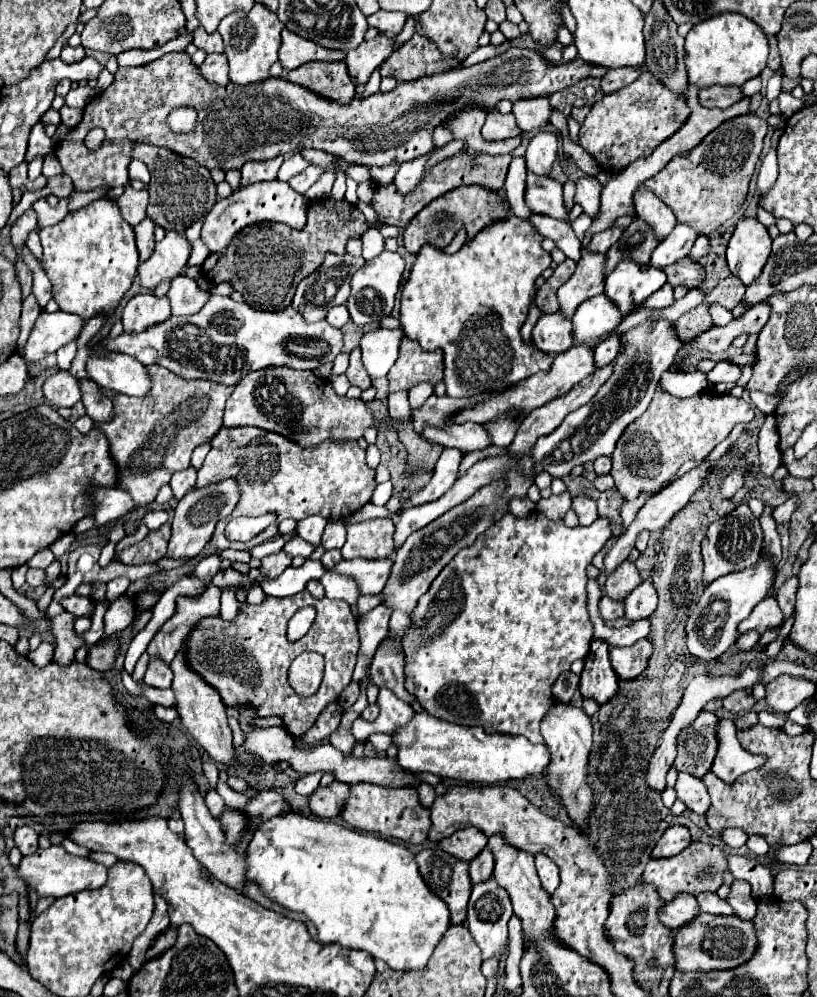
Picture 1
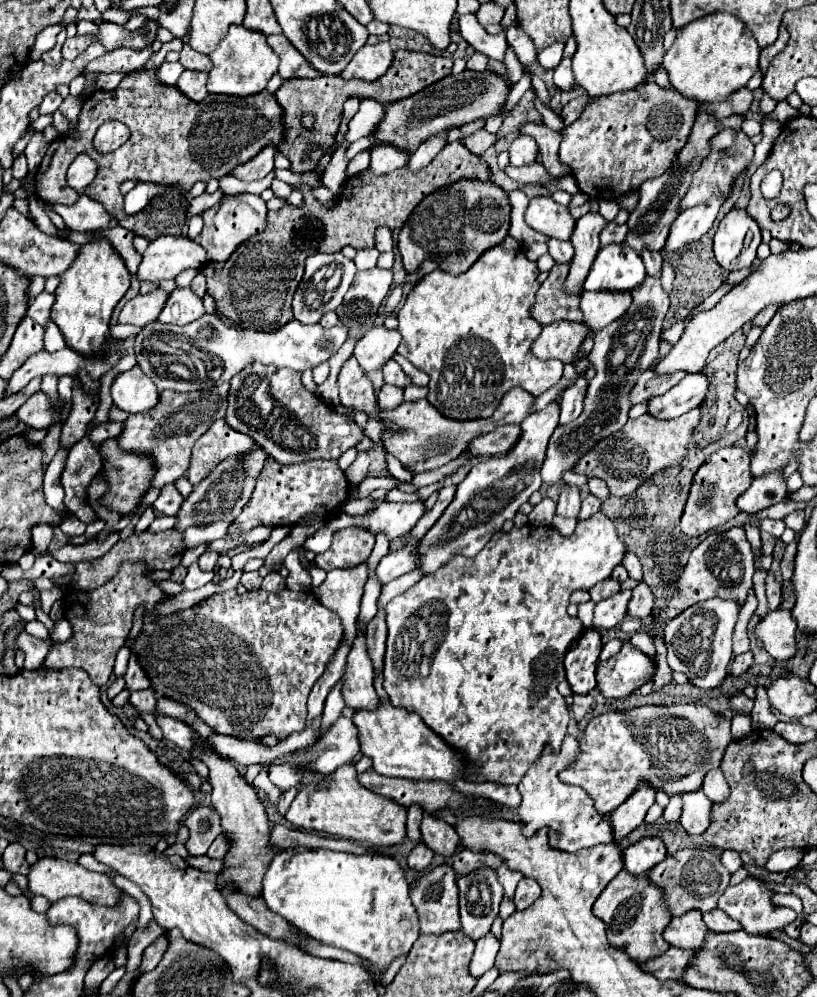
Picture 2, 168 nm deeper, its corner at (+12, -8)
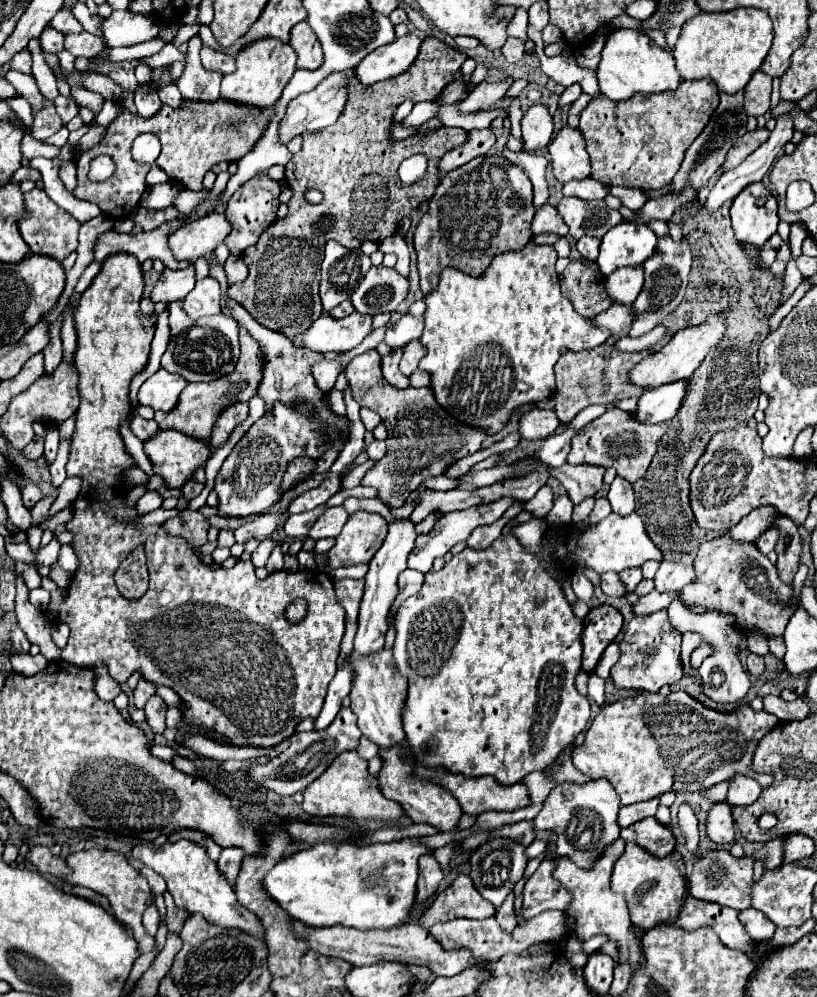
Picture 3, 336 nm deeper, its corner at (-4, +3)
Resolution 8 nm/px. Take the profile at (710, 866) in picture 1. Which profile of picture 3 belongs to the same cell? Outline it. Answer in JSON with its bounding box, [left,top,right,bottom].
[688,849,754,911]

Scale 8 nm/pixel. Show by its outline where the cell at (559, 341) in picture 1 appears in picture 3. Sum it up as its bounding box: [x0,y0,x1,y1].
[592,305,632,337]

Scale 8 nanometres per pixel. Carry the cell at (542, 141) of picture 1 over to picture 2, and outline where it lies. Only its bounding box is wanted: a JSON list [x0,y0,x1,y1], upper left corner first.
[508,132,538,166]

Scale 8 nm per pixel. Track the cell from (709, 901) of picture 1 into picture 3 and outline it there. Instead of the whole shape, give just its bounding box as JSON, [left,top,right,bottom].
[740,907,776,943]

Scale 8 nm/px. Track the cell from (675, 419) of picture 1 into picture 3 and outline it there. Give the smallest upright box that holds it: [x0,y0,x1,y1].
[568,407,670,483]

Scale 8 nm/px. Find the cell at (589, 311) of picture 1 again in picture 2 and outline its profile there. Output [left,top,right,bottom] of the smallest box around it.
[580,292,630,332]

